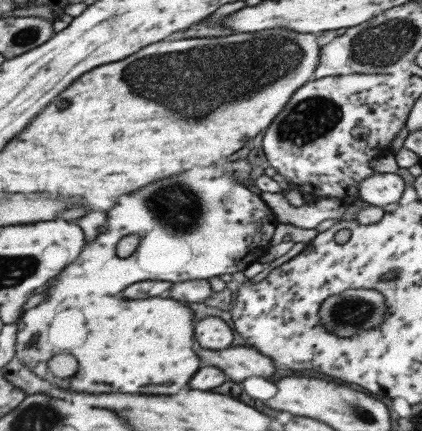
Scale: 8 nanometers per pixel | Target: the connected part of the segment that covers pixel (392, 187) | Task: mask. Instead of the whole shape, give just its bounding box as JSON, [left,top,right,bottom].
[358,172,405,207]

